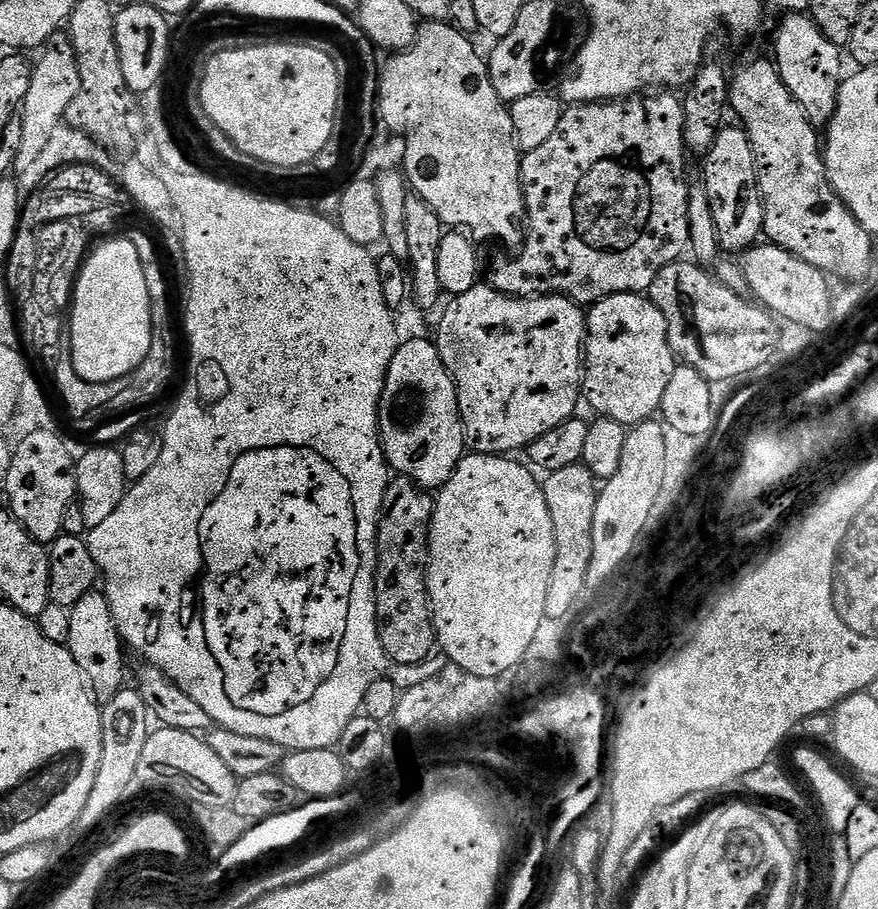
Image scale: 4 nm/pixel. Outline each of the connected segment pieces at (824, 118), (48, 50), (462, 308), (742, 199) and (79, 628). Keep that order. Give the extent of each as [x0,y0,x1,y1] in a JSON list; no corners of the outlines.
[[772,14,846,130],[13,31,81,173],[434,282,586,454],[702,126,764,253],[66,591,126,702]]

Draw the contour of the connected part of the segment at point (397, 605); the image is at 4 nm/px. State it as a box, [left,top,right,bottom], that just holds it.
[376,478,437,665]

